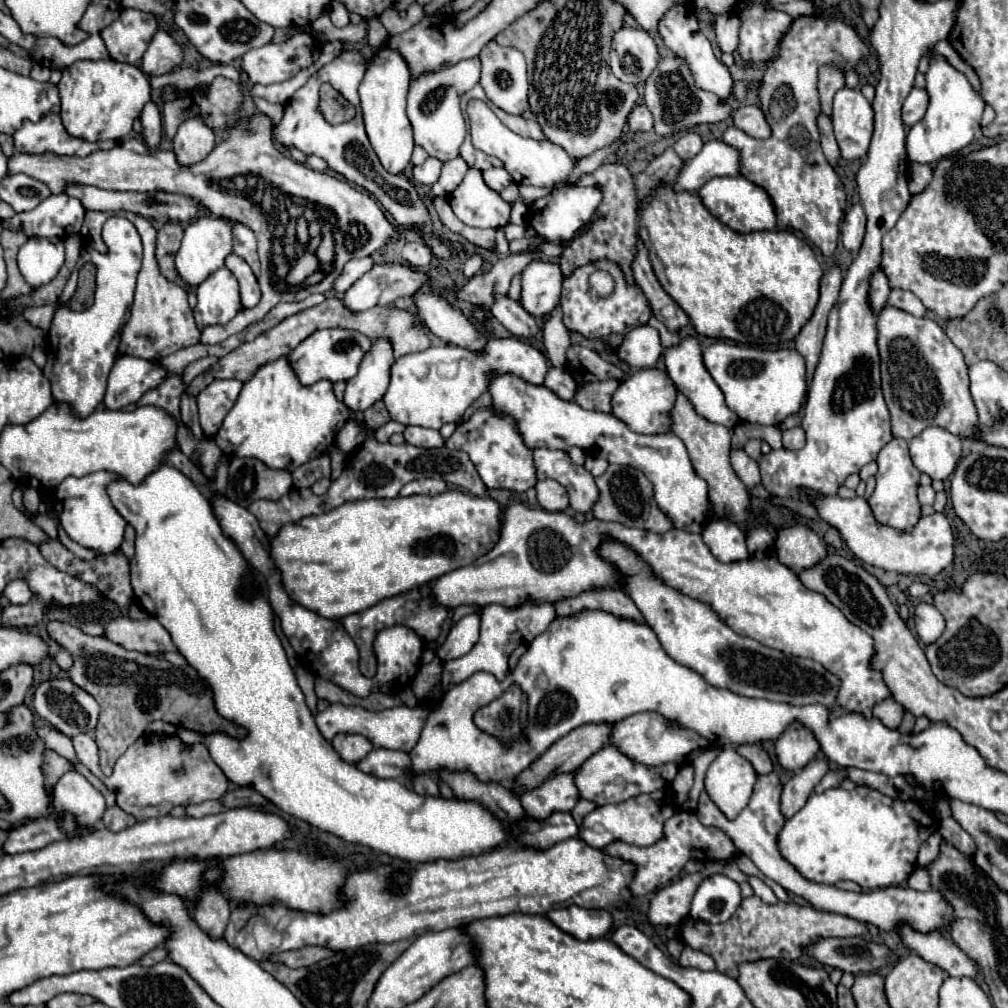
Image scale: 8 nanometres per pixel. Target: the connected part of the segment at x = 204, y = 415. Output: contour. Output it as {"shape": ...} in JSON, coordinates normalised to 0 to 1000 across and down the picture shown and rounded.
{"shape":[[[215,376],[195,392],[197,416],[201,430],[209,436],[215,432],[223,412],[231,404],[241,380],[235,376]]]}

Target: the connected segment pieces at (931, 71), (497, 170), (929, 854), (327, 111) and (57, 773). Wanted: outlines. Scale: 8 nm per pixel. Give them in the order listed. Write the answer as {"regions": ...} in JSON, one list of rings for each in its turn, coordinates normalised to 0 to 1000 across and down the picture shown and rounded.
{"regions":[[[[924,51],[922,59],[924,63],[918,72],[918,78],[920,78],[918,90],[922,92],[924,100],[918,116],[910,124],[906,124],[900,134],[900,156],[902,160],[908,160],[908,162],[928,164],[934,156],[939,156],[965,140],[967,132],[971,130],[977,100],[963,86],[959,76],[953,70],[949,70],[936,55]]],[[[489,166],[489,168],[479,170],[479,178],[489,189],[497,189],[499,186],[503,186],[509,180],[507,174],[499,166]]],[[[928,824],[922,828],[922,832],[914,838],[912,842],[912,850],[910,850],[910,858],[916,860],[916,858],[922,858],[930,848],[932,848],[932,836],[934,836],[934,826]]],[[[320,82],[318,86],[318,98],[316,98],[316,112],[324,118],[324,122],[342,122],[352,116],[352,106],[336,94],[326,82]]],[[[47,743],[47,745],[45,745],[45,759],[43,759],[43,763],[45,763],[45,767],[47,767],[47,783],[53,783],[53,779],[57,777],[57,773],[59,773],[63,767],[66,767],[68,763],[72,763],[72,759],[70,759],[66,753],[59,751],[55,745]]]]}

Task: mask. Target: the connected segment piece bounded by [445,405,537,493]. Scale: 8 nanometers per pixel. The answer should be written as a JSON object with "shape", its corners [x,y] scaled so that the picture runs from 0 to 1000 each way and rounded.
{"shape":[[[489,402],[473,406],[463,418],[455,418],[441,441],[445,445],[457,445],[465,451],[483,485],[505,485],[521,489],[533,479],[531,457],[527,455],[529,447],[519,439],[519,434],[511,424],[511,416],[503,416],[503,412],[491,412]]]}

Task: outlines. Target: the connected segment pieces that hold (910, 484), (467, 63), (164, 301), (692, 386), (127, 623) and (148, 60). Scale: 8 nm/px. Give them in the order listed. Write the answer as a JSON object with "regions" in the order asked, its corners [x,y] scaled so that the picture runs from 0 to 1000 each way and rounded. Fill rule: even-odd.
{"regions":[[[[886,434],[874,447],[872,447],[872,453],[870,453],[870,461],[872,461],[872,467],[870,467],[870,483],[868,483],[868,489],[864,491],[862,495],[862,501],[866,505],[866,511],[872,519],[878,519],[878,521],[884,521],[888,525],[896,525],[896,527],[902,527],[908,523],[908,519],[912,517],[914,513],[914,507],[912,507],[912,497],[910,497],[910,481],[912,481],[912,467],[906,463],[906,457],[902,453],[902,443],[900,443],[900,438],[898,436],[890,436]]],[[[461,59],[436,70],[422,70],[408,78],[404,96],[404,116],[410,124],[412,144],[418,144],[428,156],[436,160],[451,158],[461,138],[461,118],[457,112],[457,94],[475,82],[475,59]]],[[[116,211],[120,215],[126,215],[140,239],[142,239],[142,261],[140,261],[140,269],[136,273],[136,287],[134,287],[134,299],[130,303],[130,311],[128,311],[128,318],[122,324],[120,330],[120,342],[118,348],[122,352],[132,352],[132,354],[142,354],[142,356],[158,356],[158,354],[166,354],[182,344],[193,342],[199,336],[199,328],[195,326],[193,318],[191,318],[191,309],[186,301],[186,291],[182,289],[182,285],[170,281],[168,277],[164,277],[158,269],[156,257],[154,257],[154,239],[156,239],[156,229],[150,221],[150,217],[134,213],[134,211]]],[[[682,334],[672,344],[660,346],[658,354],[660,354],[660,362],[662,362],[662,370],[664,370],[666,378],[670,380],[672,388],[678,388],[678,392],[686,398],[691,412],[695,412],[695,414],[699,414],[707,420],[719,422],[721,426],[727,426],[733,420],[733,414],[719,402],[715,386],[711,384],[707,374],[701,370],[701,366],[697,362],[697,356],[695,356],[695,344],[693,344],[689,334]]],[[[126,610],[110,614],[104,620],[104,632],[128,646],[150,650],[158,646],[176,646],[176,642],[170,638],[170,630],[166,630],[166,624],[154,612],[148,612],[144,616],[132,616]]],[[[158,29],[140,59],[140,68],[146,74],[164,74],[178,66],[180,61],[182,61],[180,45],[166,31]]]]}

